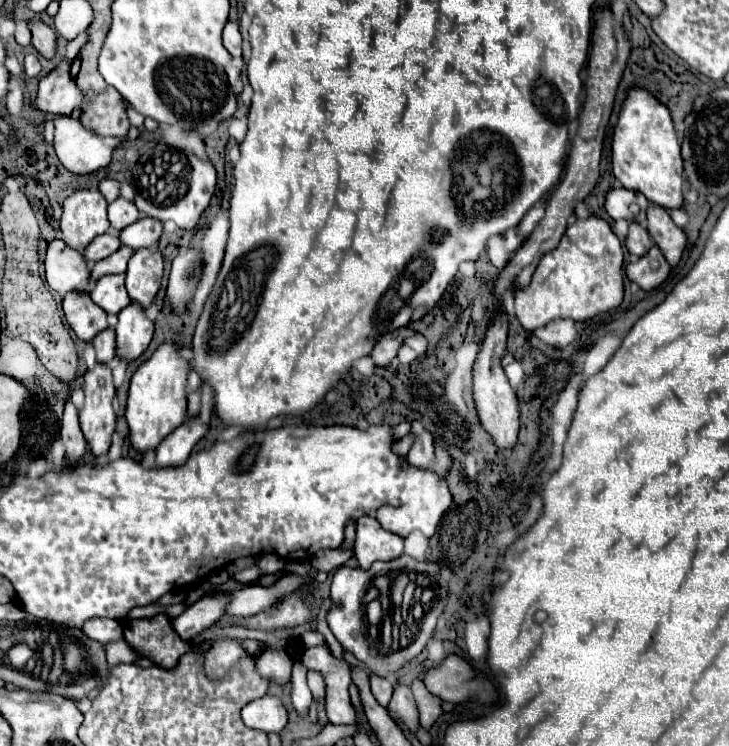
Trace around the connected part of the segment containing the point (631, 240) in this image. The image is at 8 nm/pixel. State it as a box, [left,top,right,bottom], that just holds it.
[625,222,653,256]

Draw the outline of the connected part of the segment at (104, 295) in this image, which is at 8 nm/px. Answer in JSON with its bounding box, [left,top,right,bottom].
[91,274,131,314]

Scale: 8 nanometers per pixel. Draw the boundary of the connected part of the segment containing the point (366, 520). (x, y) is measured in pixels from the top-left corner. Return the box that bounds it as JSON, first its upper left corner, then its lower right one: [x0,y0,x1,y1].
[355,516,403,570]

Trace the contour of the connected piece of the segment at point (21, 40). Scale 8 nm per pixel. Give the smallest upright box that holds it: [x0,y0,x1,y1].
[15,22,31,46]

